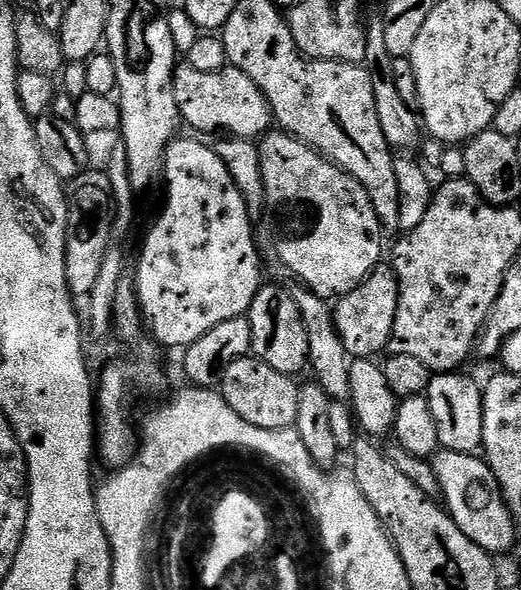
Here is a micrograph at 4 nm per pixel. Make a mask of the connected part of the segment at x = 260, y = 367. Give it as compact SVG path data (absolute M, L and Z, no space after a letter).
M251 354L240 357L228 370L224 370L224 378L220 391L224 402L244 418L244 422L252 422L252 426L260 426L260 430L284 430L294 428L296 414L300 410L300 384L295 377L280 374L280 370L272 370L264 361Z

